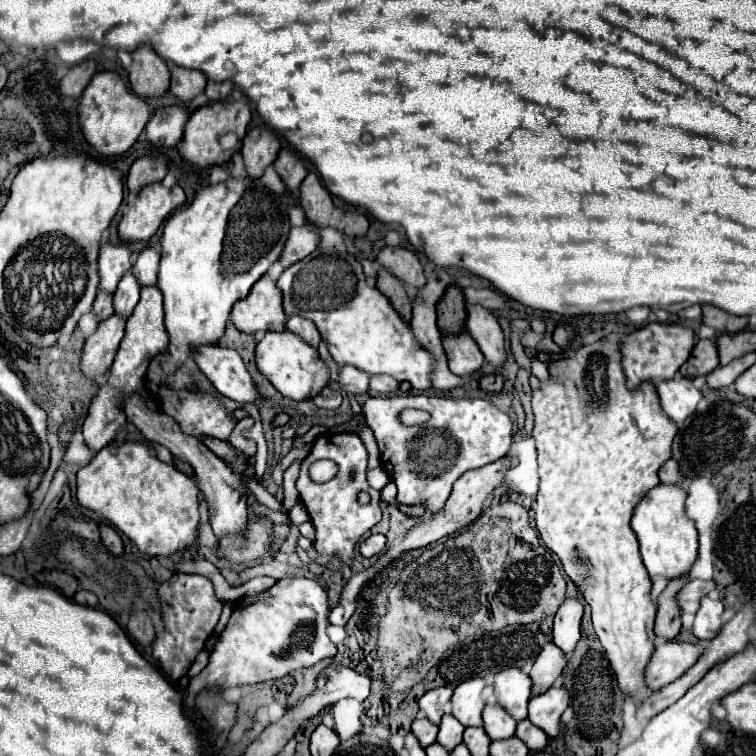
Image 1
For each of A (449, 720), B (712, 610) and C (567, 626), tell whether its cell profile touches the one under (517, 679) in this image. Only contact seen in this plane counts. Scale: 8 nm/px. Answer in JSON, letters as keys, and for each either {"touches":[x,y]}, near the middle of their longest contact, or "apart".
{"A":"apart","B":"apart","C":"apart"}

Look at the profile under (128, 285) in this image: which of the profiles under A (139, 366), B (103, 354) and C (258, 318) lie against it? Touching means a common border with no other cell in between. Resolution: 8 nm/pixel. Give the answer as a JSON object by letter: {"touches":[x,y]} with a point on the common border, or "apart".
{"A":{"touches":[137,303]},"B":{"touches":[121,314]},"C":"apart"}

